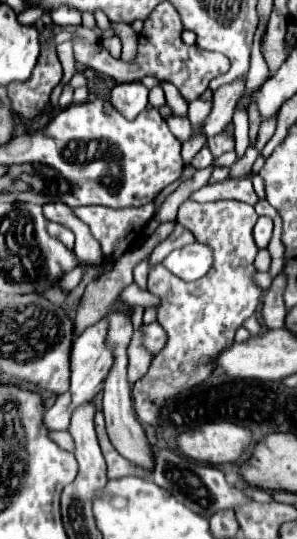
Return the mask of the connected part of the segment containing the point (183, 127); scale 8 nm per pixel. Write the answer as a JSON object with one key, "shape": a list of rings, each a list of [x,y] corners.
{"shape":[[[169,117],[169,119],[167,119],[167,125],[169,125],[171,133],[173,133],[181,143],[187,141],[187,139],[193,135],[193,127],[191,127],[191,123],[189,123],[187,117]]]}

